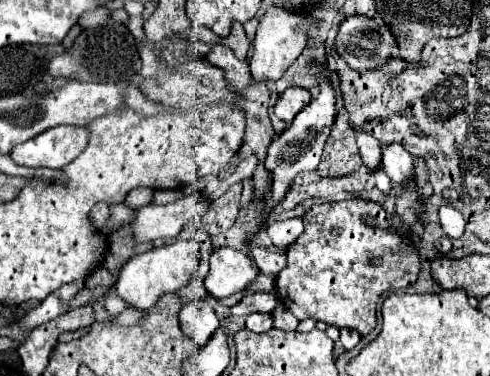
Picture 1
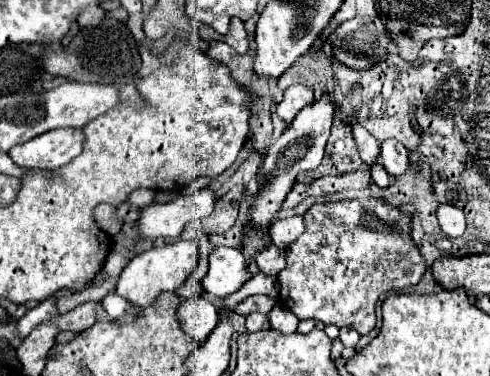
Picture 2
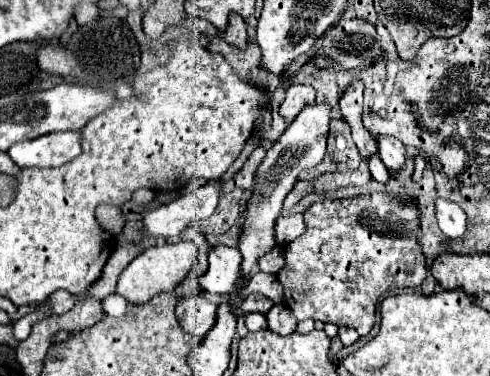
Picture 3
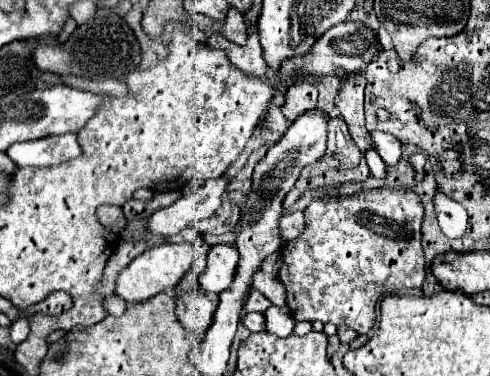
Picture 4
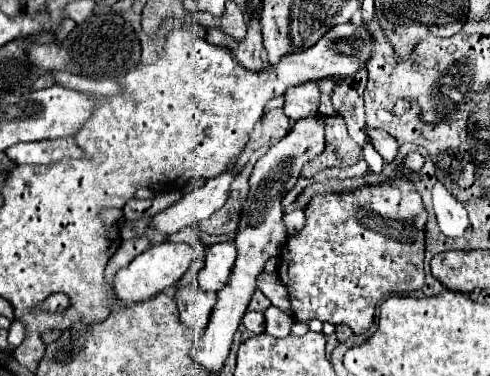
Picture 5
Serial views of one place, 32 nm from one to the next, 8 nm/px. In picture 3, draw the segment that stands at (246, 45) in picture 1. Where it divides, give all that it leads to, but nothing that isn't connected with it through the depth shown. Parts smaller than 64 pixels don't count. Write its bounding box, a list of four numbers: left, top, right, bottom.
[218,14,248,48]

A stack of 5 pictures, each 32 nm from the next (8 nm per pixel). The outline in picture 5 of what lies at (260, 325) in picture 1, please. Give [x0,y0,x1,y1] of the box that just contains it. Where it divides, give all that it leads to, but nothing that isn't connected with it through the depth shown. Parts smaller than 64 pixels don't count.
[242,312,264,334]

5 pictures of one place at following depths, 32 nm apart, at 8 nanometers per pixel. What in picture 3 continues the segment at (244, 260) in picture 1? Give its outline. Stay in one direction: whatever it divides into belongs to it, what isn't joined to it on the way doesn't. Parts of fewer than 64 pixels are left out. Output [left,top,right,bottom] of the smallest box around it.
[200,246,240,294]

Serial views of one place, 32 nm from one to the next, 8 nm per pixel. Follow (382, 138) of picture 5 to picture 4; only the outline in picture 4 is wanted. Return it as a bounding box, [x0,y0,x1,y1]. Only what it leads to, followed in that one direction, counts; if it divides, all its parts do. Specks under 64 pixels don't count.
[370,132,402,166]

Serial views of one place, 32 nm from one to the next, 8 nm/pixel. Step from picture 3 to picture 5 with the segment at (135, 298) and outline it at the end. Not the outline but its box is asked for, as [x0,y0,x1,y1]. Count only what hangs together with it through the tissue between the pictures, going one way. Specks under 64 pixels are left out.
[114,242,198,302]

